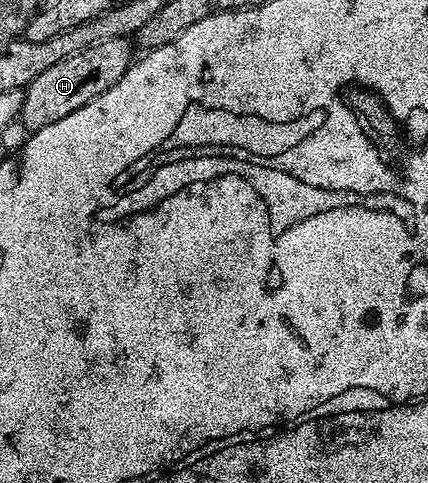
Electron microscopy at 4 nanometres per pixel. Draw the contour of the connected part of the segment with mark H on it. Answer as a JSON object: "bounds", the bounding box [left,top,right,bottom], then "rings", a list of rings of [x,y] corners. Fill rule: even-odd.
{"bounds":[18,38,133,132],"rings":[[[114,38],[89,48],[81,48],[81,52],[73,52],[73,56],[65,56],[65,60],[45,68],[45,72],[41,72],[41,76],[37,76],[37,80],[30,82],[22,91],[23,103],[18,121],[23,122],[27,132],[34,132],[49,124],[57,124],[57,120],[65,120],[69,112],[77,112],[77,108],[89,104],[89,100],[113,88],[113,84],[125,76],[133,61],[131,50],[133,46],[128,39]]]}

